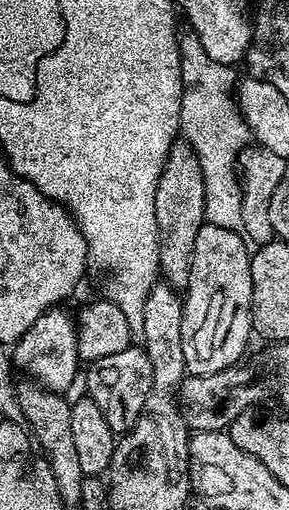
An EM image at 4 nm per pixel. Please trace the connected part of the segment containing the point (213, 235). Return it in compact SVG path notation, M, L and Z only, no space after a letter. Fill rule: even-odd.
M209 222L200 226L192 246L192 266L182 302L184 362L189 375L216 374L243 359L246 343L252 337L251 255L247 241L239 233Z

